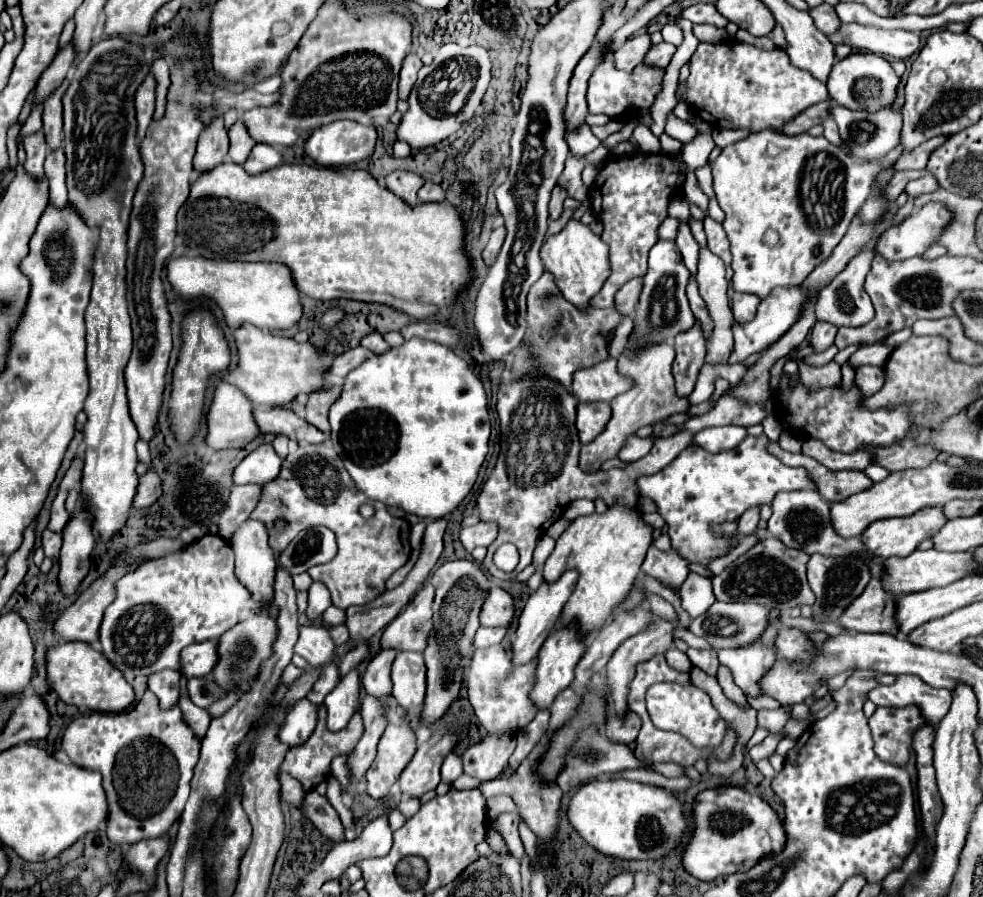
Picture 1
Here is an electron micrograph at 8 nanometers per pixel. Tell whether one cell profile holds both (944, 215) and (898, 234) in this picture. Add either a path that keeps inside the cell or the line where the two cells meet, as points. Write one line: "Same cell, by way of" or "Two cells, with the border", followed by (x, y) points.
Same cell, by way of (939, 221)

